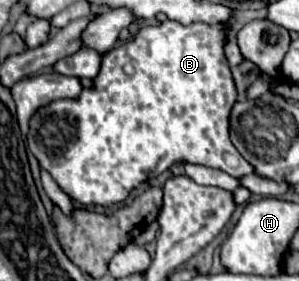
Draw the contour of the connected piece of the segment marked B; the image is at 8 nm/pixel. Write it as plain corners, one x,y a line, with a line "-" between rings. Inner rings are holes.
168,19
156,27
142,27
134,39
108,51
102,57
94,89
84,89
80,99
58,99
38,109
30,121
28,147
68,197
84,207
108,207
122,203
142,181
160,175
176,161
222,169
232,177
254,173
228,135
228,117
234,103
236,87
224,59
224,27
180,25

